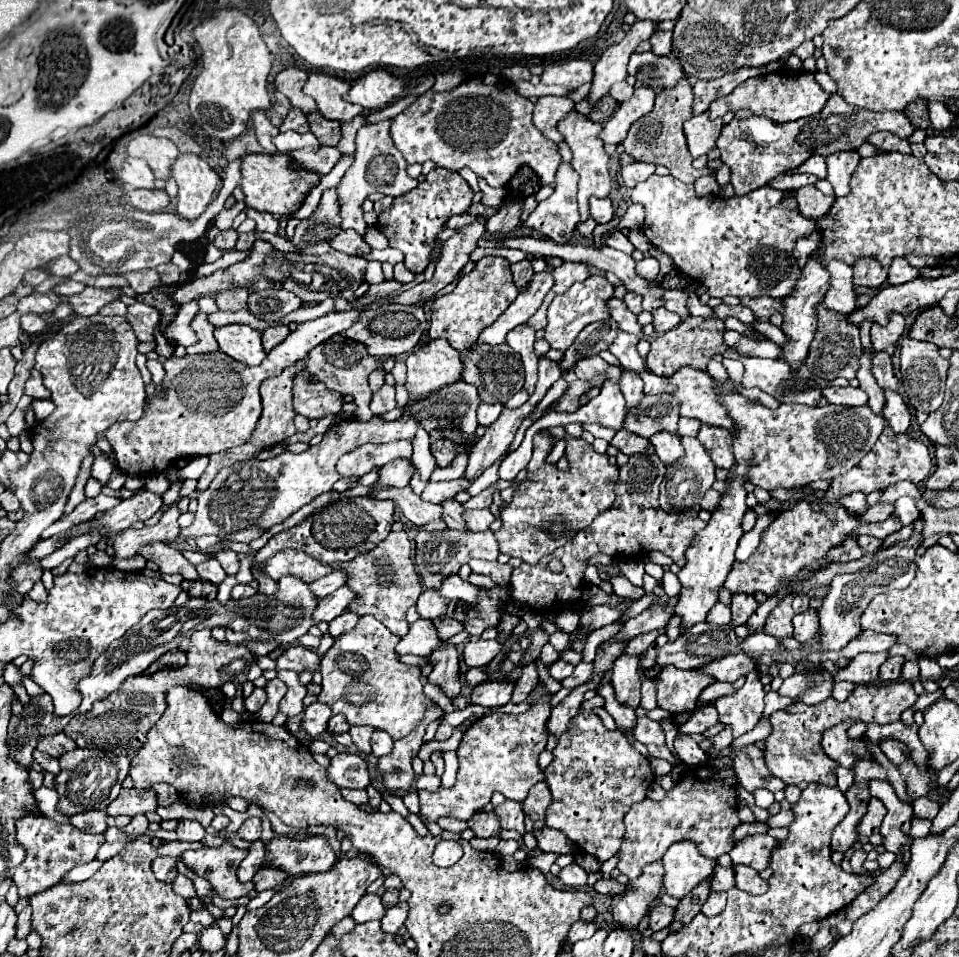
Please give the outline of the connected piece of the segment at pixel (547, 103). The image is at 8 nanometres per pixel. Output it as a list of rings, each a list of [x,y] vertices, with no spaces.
[[[542,96],[534,106],[534,126],[544,138],[552,140],[556,146],[564,142],[556,124],[574,108],[574,102],[566,96]]]

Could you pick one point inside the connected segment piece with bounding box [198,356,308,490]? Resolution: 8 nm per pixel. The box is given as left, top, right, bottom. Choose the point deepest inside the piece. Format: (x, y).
(277, 423)

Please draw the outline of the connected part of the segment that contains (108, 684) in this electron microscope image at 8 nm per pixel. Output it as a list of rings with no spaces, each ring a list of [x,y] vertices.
[[[288,574],[278,580],[278,594],[264,596],[254,594],[252,598],[244,598],[240,602],[228,600],[226,604],[206,602],[204,598],[190,598],[184,606],[166,608],[166,610],[152,610],[148,612],[136,626],[132,626],[122,640],[116,640],[110,644],[110,648],[94,662],[92,674],[80,680],[80,692],[82,692],[82,712],[88,712],[94,702],[104,700],[112,692],[120,688],[120,684],[128,676],[136,676],[144,672],[154,660],[158,660],[162,654],[178,648],[178,644],[190,636],[196,630],[202,628],[214,628],[214,626],[230,626],[236,632],[250,632],[252,638],[260,642],[274,640],[278,644],[292,644],[298,640],[298,636],[306,634],[312,626],[312,612],[318,606],[318,600],[314,592],[310,590],[310,584],[302,578]]]

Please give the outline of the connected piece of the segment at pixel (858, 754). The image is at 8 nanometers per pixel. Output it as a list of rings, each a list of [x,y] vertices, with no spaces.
[[[846,720],[830,730],[824,732],[824,738],[822,738],[822,748],[824,752],[836,760],[840,766],[844,768],[852,768],[856,764],[856,760],[860,758],[866,758],[866,760],[874,760],[868,744],[864,740],[852,740],[848,738],[846,730],[854,724],[854,720]]]

